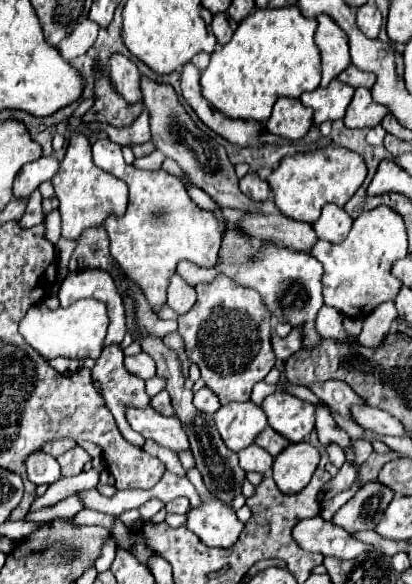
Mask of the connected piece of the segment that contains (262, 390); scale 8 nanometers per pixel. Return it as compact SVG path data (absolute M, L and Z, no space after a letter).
M264 381L262 383L258 383L254 389L252 389L252 403L256 403L256 405L260 405L262 401L264 401L264 397L268 397L270 393L274 393L276 391L276 387L274 385L266 385Z

